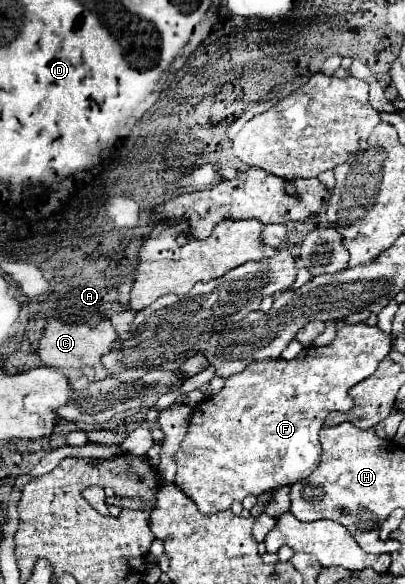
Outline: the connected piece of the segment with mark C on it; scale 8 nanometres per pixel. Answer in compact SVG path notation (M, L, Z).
M47 317L43 337L39 339L37 353L43 365L49 367L81 367L81 365L99 365L101 357L111 349L111 343L117 339L117 331L113 329L109 319L101 319L95 327L85 323L65 323L53 317Z

